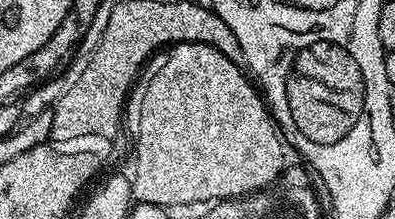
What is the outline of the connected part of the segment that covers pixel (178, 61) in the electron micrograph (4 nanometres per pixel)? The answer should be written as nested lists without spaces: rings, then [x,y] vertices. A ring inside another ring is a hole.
[[[180,41],[178,45],[156,53],[142,66],[141,76],[132,85],[125,106],[125,129],[135,140],[133,167],[151,167],[151,171],[153,167],[173,167],[173,155],[183,155],[183,143],[197,143],[199,115],[207,115],[207,131],[231,131],[231,143],[243,143],[243,187],[246,193],[266,190],[275,180],[280,180],[285,168],[285,158],[279,154],[276,144],[280,134],[260,90],[249,77],[247,82],[246,76],[248,74],[240,66],[205,43]]]

